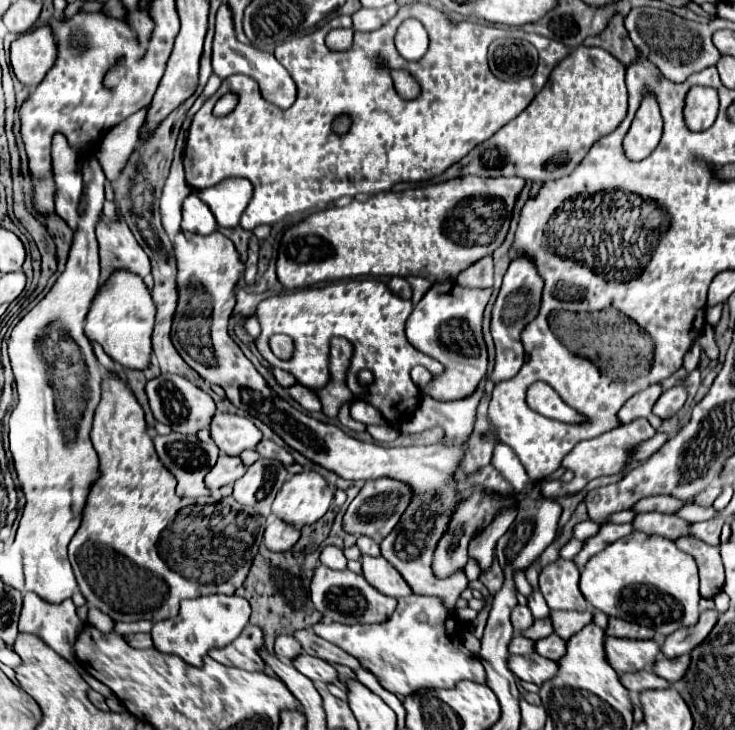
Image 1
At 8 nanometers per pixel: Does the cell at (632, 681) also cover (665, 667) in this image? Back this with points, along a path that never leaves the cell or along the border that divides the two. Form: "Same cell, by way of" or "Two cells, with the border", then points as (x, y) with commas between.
Two cells, with the border (651, 669), (652, 671), (654, 671), (654, 673), (657, 673), (660, 677), (667, 679), (668, 681), (670, 681), (670, 683), (673, 684)

